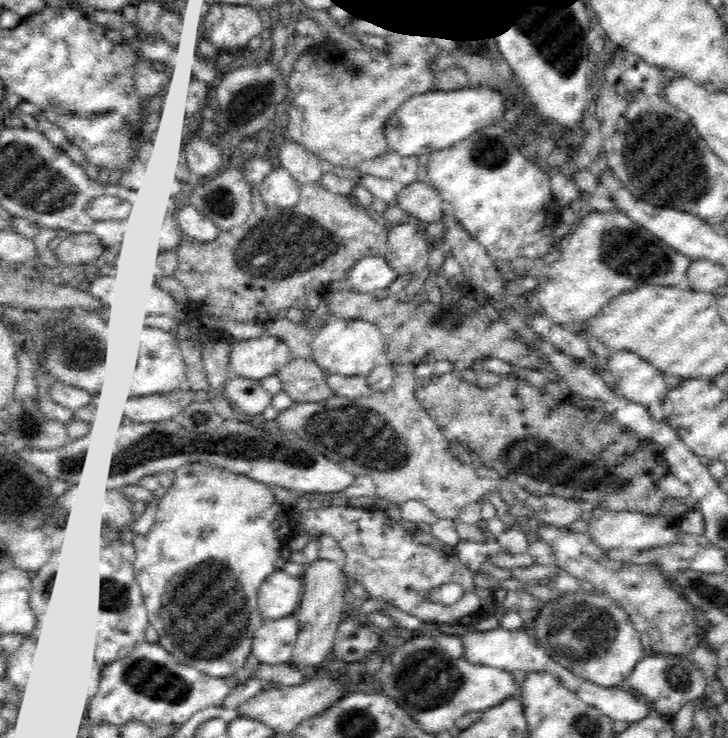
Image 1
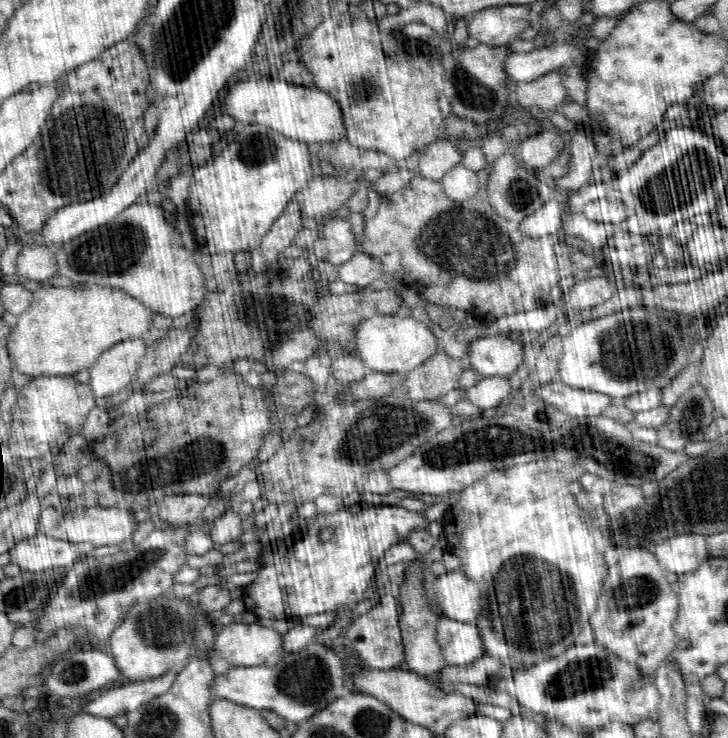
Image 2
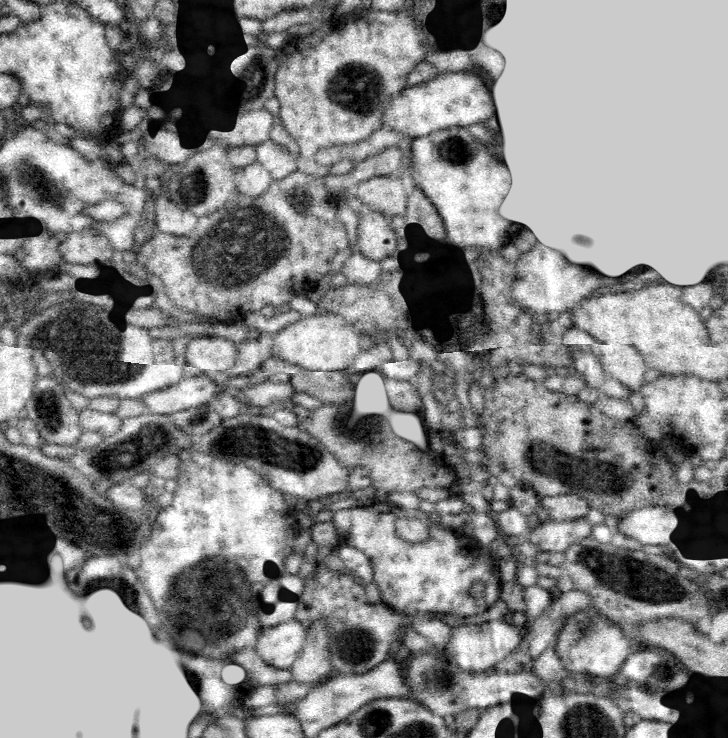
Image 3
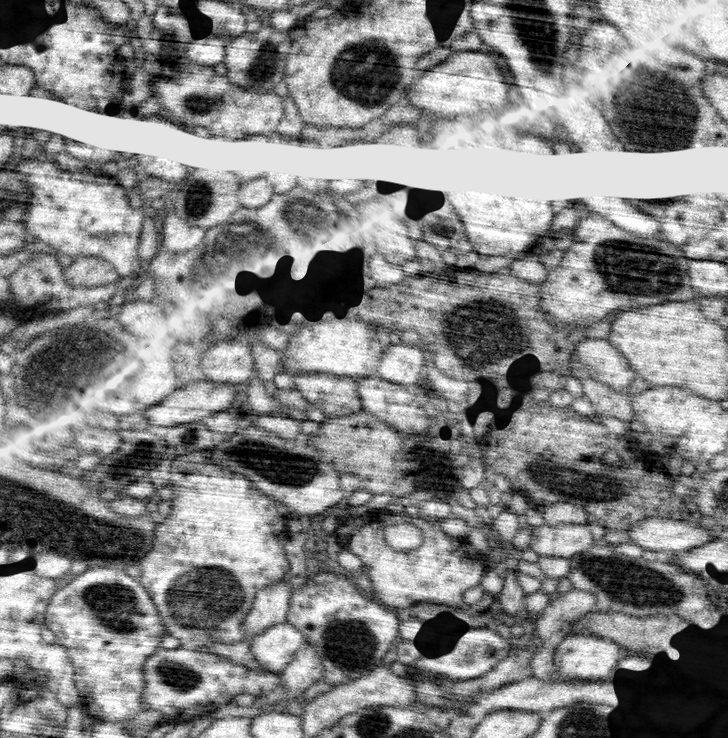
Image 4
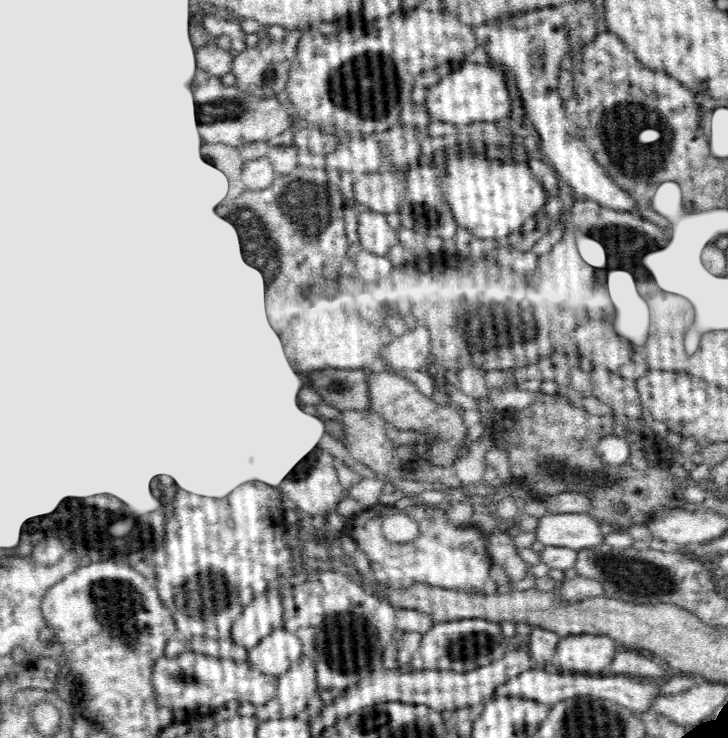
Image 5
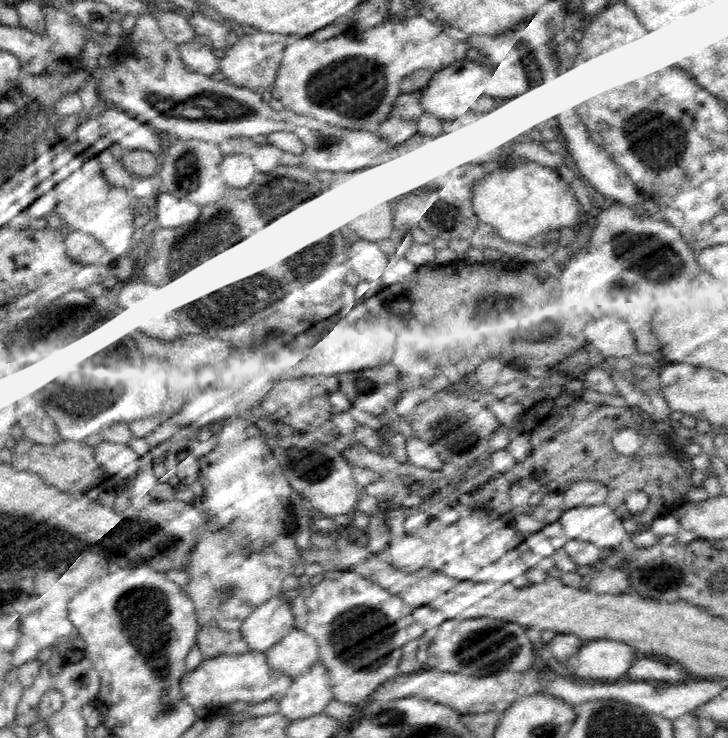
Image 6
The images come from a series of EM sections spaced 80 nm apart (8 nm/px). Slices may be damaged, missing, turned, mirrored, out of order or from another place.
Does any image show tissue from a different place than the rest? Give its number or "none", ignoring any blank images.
none

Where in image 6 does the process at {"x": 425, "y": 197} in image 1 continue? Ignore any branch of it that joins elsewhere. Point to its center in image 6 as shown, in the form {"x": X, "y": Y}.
{"x": 372, "y": 221}

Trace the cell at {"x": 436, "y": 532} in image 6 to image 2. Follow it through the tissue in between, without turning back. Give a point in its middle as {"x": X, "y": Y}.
{"x": 301, "y": 576}

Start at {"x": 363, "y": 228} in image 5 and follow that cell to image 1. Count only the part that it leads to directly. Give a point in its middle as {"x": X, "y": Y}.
{"x": 407, "y": 253}

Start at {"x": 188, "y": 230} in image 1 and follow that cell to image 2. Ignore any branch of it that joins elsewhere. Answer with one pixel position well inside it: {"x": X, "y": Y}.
{"x": 546, "y": 221}

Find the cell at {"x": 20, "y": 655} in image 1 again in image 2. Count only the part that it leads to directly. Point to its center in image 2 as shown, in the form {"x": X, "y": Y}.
{"x": 670, "y": 717}

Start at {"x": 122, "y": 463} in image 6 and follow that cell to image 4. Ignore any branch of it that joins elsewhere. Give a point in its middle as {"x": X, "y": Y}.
{"x": 98, "y": 442}

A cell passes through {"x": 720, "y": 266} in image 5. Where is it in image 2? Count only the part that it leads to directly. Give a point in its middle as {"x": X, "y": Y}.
{"x": 35, "y": 265}

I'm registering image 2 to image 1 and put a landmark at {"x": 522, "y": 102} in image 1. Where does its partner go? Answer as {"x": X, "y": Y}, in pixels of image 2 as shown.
{"x": 226, "y": 98}

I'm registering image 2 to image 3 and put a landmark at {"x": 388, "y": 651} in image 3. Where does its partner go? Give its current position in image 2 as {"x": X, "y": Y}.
{"x": 353, "y": 651}

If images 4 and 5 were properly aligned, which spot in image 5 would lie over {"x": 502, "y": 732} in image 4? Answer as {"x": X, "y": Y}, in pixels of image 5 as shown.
{"x": 502, "y": 723}

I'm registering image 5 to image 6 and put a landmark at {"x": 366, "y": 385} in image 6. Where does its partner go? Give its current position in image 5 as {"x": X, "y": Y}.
{"x": 346, "y": 383}

